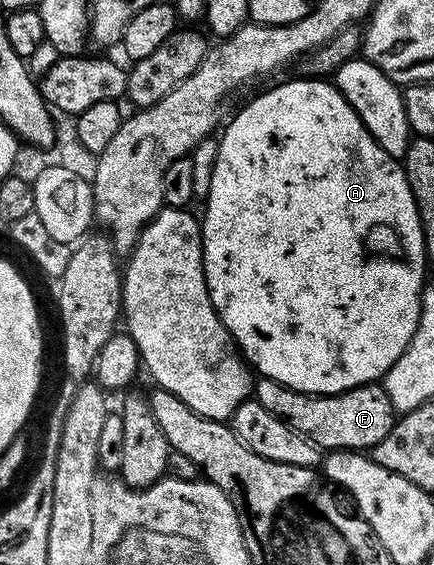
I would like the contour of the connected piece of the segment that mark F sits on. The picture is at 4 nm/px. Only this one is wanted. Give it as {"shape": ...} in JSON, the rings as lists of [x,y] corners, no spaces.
{"shape":[[[257,378],[254,383],[254,398],[266,409],[266,413],[274,413],[278,421],[290,425],[302,437],[306,437],[315,447],[329,451],[359,451],[371,449],[378,445],[390,433],[394,422],[394,412],[388,394],[379,382],[363,383],[349,391],[337,395],[308,395],[305,391],[295,391],[273,379]]]}

